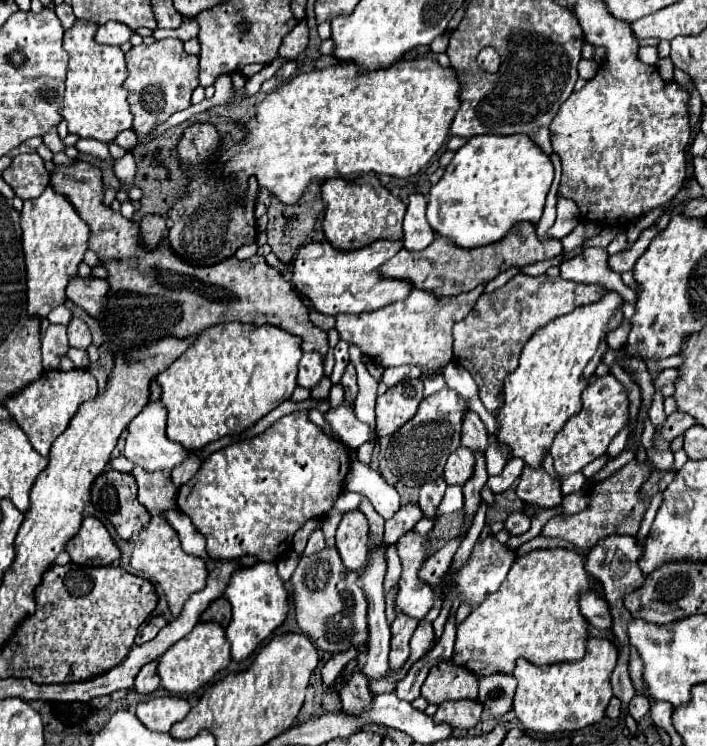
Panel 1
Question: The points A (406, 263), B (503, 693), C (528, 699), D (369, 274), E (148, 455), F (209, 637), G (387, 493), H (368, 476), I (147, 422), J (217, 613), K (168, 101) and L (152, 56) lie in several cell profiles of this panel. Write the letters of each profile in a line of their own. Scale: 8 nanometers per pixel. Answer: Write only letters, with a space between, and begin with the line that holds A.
A
B
C
D
E I
F
G H
J
K L

